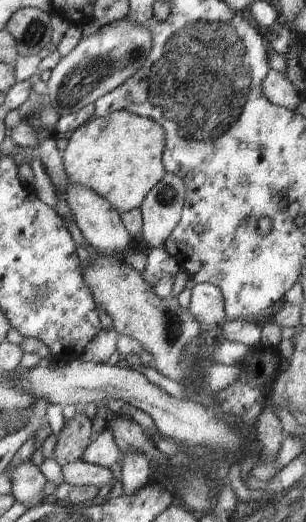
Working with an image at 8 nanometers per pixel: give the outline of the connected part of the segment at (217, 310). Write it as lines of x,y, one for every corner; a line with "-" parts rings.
199,282
191,289
190,314
206,328
227,321
224,297
216,285

